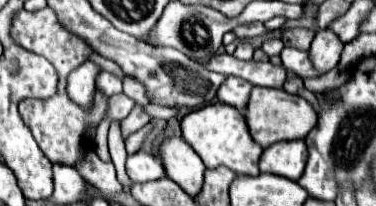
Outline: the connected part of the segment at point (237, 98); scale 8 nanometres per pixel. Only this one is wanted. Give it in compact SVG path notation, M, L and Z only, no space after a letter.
M228 77L226 83L222 83L222 87L218 89L218 99L222 103L236 107L238 111L246 111L250 91L252 91L252 83L238 77Z

